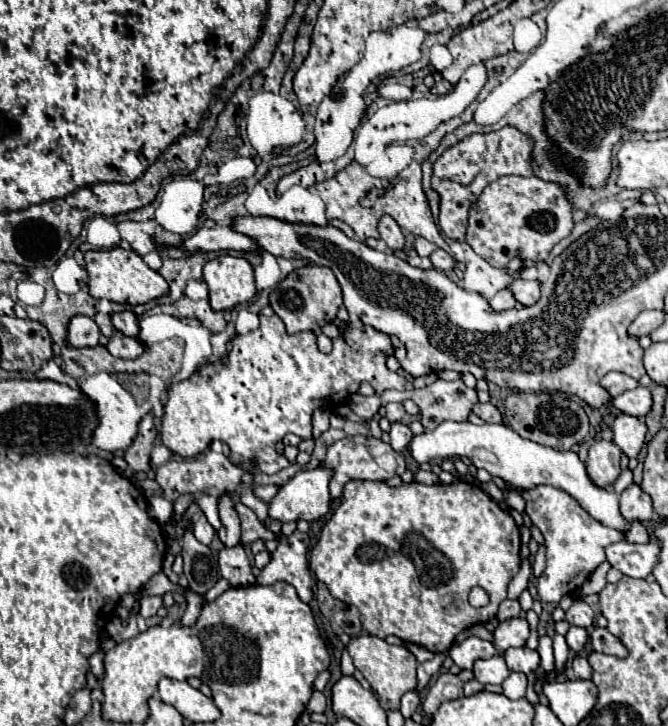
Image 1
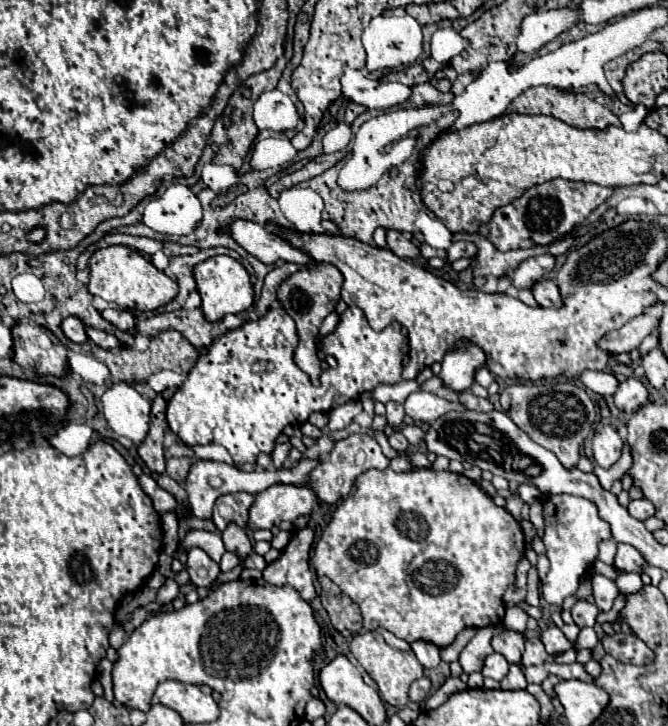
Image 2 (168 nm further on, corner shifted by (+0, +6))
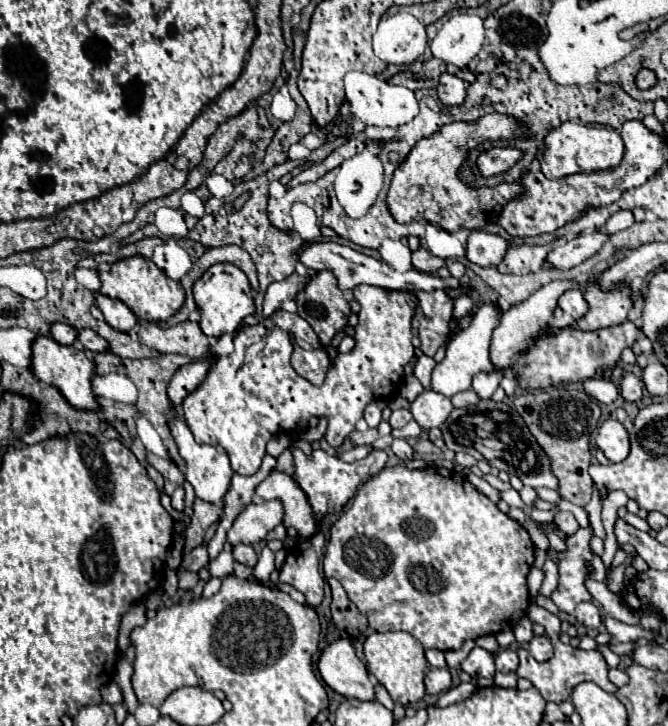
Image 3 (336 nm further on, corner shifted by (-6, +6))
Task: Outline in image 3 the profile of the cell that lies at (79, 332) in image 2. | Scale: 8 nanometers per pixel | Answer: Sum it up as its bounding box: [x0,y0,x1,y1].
[50,322,76,346]

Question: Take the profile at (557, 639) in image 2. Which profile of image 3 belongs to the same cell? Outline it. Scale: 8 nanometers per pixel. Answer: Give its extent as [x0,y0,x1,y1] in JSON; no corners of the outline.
[513,614,535,643]

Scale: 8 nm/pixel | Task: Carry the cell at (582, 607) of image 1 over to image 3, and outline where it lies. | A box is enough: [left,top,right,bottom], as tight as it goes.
[574,602,602,630]

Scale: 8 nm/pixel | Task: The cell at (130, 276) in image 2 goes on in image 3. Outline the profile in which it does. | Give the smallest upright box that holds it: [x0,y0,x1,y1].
[100,256,184,322]

